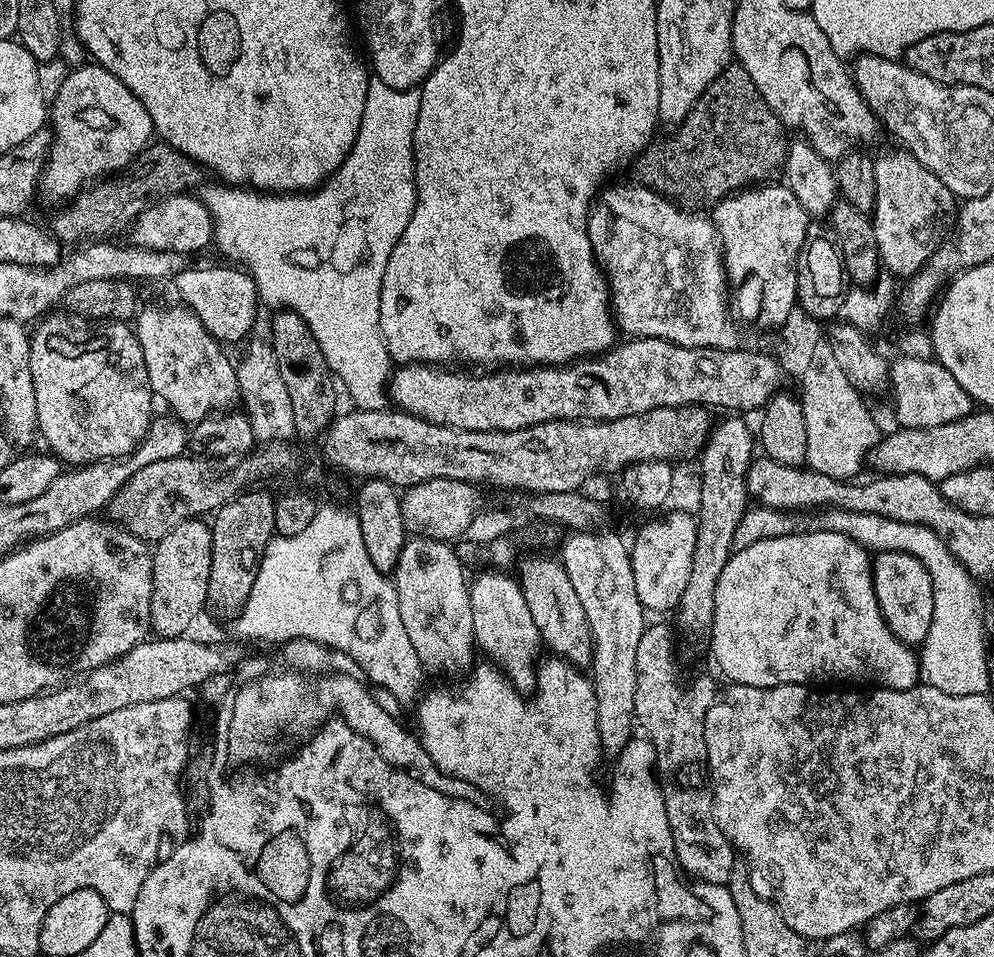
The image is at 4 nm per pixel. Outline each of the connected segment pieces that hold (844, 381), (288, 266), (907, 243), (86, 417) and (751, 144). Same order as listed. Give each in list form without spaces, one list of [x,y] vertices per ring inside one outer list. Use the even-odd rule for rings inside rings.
[[[799,306],[792,308],[790,314],[787,315],[786,322],[784,322],[778,330],[778,342],[776,344],[776,349],[774,349],[774,354],[780,362],[780,367],[785,373],[790,372],[794,376],[798,376],[798,382],[800,384],[800,390],[798,390],[799,397],[802,402],[804,421],[806,423],[806,461],[807,467],[814,469],[814,471],[820,474],[827,474],[832,478],[838,478],[839,480],[849,480],[855,477],[855,473],[864,466],[864,459],[868,455],[869,449],[877,443],[880,437],[880,430],[867,406],[864,404],[863,395],[857,391],[856,387],[853,386],[849,379],[846,378],[846,374],[842,371],[842,366],[839,365],[838,360],[833,354],[831,345],[828,343],[827,339],[824,337],[824,328],[819,321],[809,318],[804,310]]]
[[[369,79],[366,106],[352,150],[340,169],[320,187],[306,192],[273,194],[248,186],[212,182],[216,184],[205,183],[198,192],[198,199],[208,207],[214,221],[215,247],[233,256],[236,259],[233,261],[239,262],[252,275],[263,303],[265,300],[272,310],[296,312],[304,319],[326,358],[329,372],[341,385],[344,383],[348,387],[357,409],[382,410],[390,404],[386,385],[394,361],[388,355],[388,344],[380,329],[382,274],[386,274],[390,250],[394,250],[398,238],[402,238],[402,230],[406,230],[406,222],[410,222],[416,209],[416,163],[412,143],[419,105],[420,93],[416,88],[395,88],[381,80]]]
[[[899,151],[884,152],[871,165],[876,197],[870,217],[879,263],[885,269],[888,267],[889,273],[907,278],[920,271],[932,253],[945,243],[944,231],[956,223],[958,198],[944,185],[942,178],[926,170],[911,152]]]
[[[48,314],[43,317],[35,325],[34,331],[31,333],[30,339],[32,341],[32,349],[30,350],[30,370],[32,371],[32,381],[34,382],[34,398],[36,399],[36,427],[38,429],[39,435],[44,436],[44,440],[48,445],[46,445],[47,451],[51,453],[53,456],[57,456],[61,462],[68,466],[79,466],[82,464],[93,464],[96,460],[117,460],[120,456],[129,456],[130,453],[135,450],[138,445],[142,442],[142,438],[146,434],[146,430],[150,426],[150,422],[154,419],[154,411],[152,412],[152,400],[154,401],[154,393],[152,387],[150,386],[150,382],[148,381],[148,375],[146,374],[146,358],[142,358],[142,346],[138,342],[138,338],[136,337],[135,331],[125,321],[123,320],[114,320],[111,322],[100,322],[95,326],[96,328],[72,328],[72,324],[67,320],[64,316],[52,316],[56,314]]]
[[[735,62],[728,65],[706,86],[706,90],[696,100],[696,105],[686,114],[681,124],[675,125],[673,136],[653,139],[652,143],[640,153],[634,167],[639,183],[655,192],[663,192],[665,196],[688,206],[708,204],[715,206],[721,200],[733,195],[751,185],[753,182],[768,182],[772,176],[784,167],[784,156],[788,152],[789,141],[784,140],[785,125],[766,106],[766,102],[758,94],[754,82],[750,82],[750,74],[740,64]]]

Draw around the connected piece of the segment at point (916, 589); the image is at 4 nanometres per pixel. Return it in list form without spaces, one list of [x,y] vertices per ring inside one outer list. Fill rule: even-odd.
[[[902,551],[879,552],[873,557],[872,584],[884,620],[900,640],[913,646],[923,643],[933,621],[933,582],[922,562]]]

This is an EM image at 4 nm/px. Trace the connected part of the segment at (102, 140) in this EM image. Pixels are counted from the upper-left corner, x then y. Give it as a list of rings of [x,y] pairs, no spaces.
[[[84,62],[71,69],[72,73],[60,84],[56,97],[50,100],[50,131],[52,147],[40,172],[39,195],[48,200],[67,202],[83,192],[93,182],[123,170],[136,159],[136,155],[148,147],[154,136],[152,119],[146,114],[146,106],[110,70],[95,62]]]

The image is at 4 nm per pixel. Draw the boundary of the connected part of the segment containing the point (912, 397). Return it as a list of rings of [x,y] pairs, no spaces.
[[[897,355],[888,369],[887,387],[892,387],[892,408],[896,411],[896,424],[901,428],[929,428],[942,426],[974,411],[974,401],[954,379],[954,374],[946,370],[935,358],[922,358]]]

